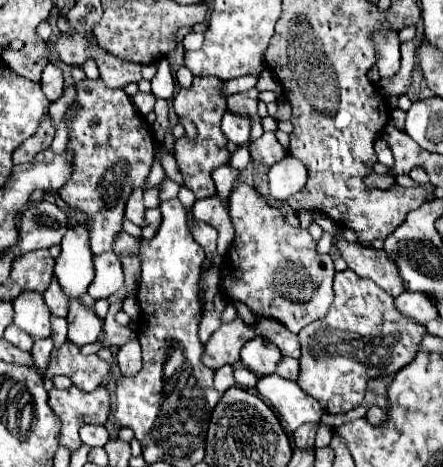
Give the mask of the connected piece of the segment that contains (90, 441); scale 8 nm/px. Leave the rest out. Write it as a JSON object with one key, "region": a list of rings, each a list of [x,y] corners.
{"region":[[[84,425],[80,429],[80,439],[88,447],[104,447],[110,437],[108,437],[108,431],[104,425]]]}

